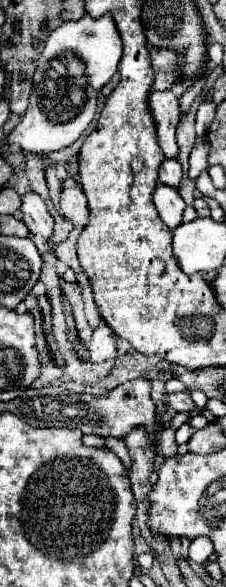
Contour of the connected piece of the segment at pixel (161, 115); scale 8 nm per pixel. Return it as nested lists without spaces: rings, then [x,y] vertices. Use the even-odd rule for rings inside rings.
[[[164,90],[164,92],[150,92],[148,96],[148,108],[154,118],[158,144],[166,158],[176,158],[178,146],[176,146],[176,126],[180,120],[180,108],[178,108],[178,92]]]

